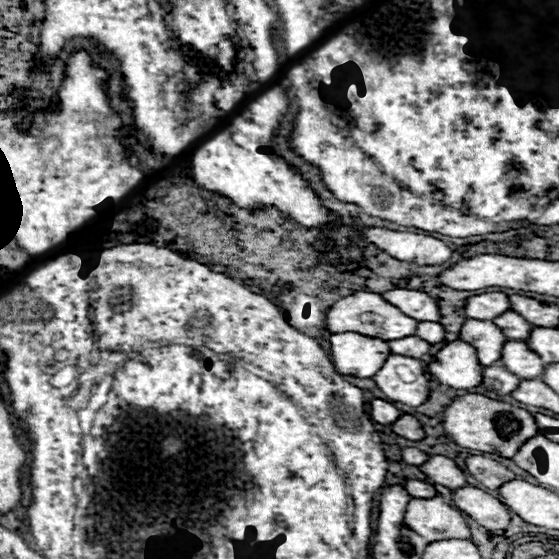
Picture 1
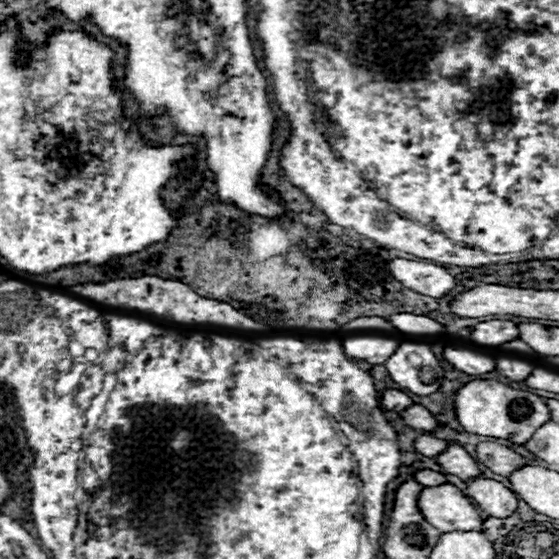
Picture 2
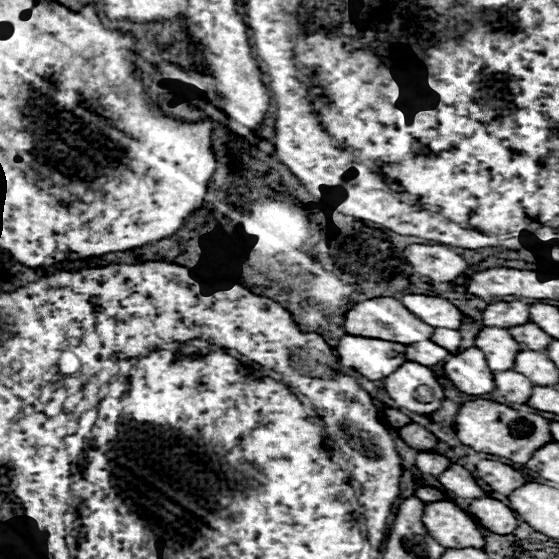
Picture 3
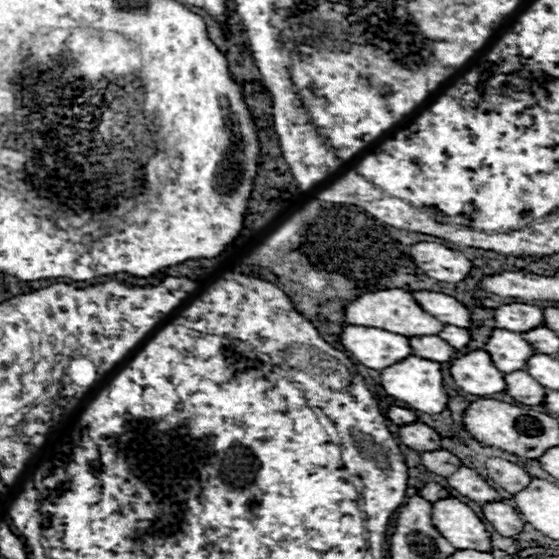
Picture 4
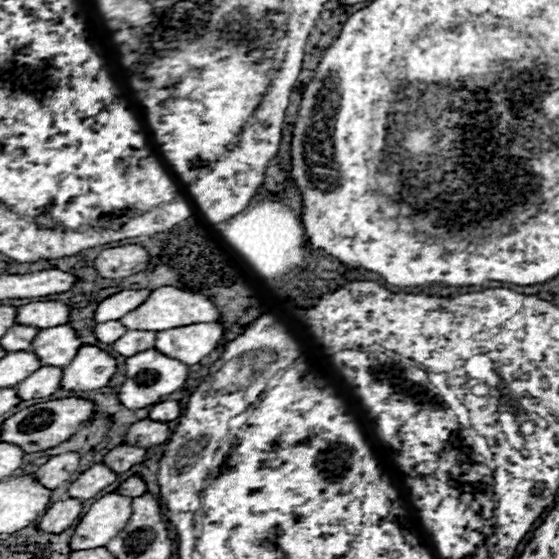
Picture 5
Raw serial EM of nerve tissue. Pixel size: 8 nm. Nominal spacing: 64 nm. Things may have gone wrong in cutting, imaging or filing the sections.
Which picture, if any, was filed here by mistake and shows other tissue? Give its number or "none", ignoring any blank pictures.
none

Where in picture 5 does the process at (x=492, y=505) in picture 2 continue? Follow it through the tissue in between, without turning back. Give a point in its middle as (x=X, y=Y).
(x=62, y=514)

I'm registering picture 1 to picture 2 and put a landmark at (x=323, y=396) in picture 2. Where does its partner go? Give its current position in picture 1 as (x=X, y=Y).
(x=314, y=406)

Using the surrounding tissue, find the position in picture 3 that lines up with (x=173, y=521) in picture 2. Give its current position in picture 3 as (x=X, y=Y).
(x=170, y=533)

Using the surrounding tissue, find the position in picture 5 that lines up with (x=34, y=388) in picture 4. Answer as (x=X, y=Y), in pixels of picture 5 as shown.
(x=525, y=382)

